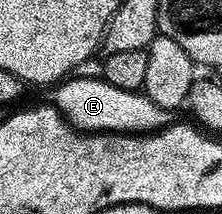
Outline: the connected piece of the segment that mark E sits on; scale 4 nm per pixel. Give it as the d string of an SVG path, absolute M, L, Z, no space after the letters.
M74 75L60 81L52 90L51 102L56 110L79 132L116 132L141 135L157 132L177 122L175 110L160 107L145 92L113 87L101 77Z

